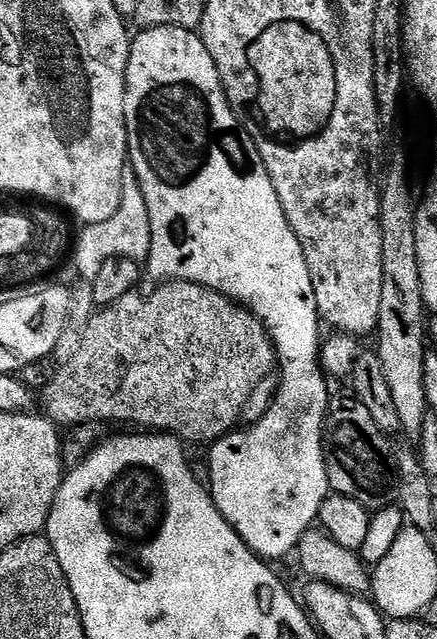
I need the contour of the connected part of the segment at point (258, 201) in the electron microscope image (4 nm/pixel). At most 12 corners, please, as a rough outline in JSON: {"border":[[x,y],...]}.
{"border":[[194,30],[131,39],[145,274],[329,386],[305,256]]}

